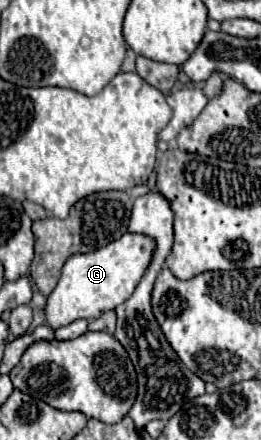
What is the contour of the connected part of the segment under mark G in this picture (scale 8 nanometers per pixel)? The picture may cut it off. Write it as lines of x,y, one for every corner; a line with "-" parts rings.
123,234
119,240
95,252
71,256
63,266
59,284
47,296
47,304
45,304
47,326
57,330
79,318
95,320
103,312
113,310
115,306
123,304
133,294
137,282
145,274
151,262
153,248
155,248
155,242
149,236

